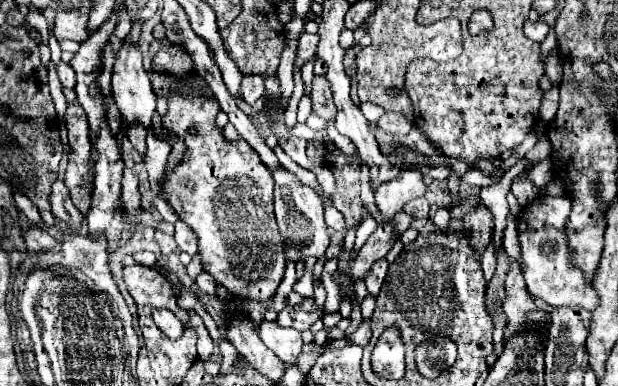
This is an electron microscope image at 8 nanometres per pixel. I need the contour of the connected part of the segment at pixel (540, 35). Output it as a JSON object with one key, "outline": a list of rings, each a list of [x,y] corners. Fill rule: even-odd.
{"outline":[[[526,18],[526,22],[524,23],[525,35],[529,39],[541,44],[549,33],[549,26],[545,23],[545,32],[542,32],[543,29],[541,24],[534,24],[529,18]]]}

